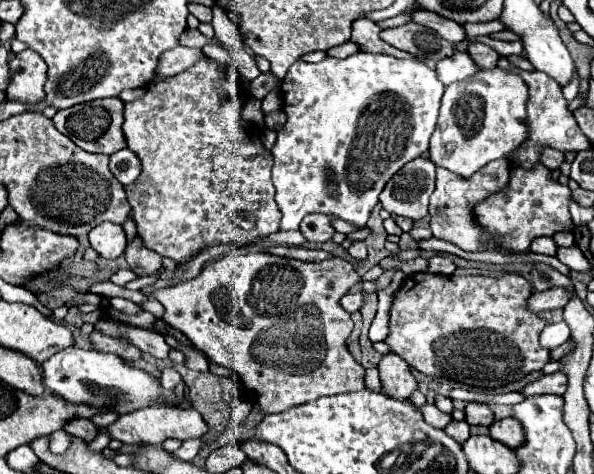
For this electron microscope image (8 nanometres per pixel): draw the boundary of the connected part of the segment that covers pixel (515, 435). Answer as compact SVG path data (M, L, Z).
M499 419L489 427L489 437L509 445L509 447L517 447L517 443L523 443L523 427L519 427L519 423L515 423L515 419Z

